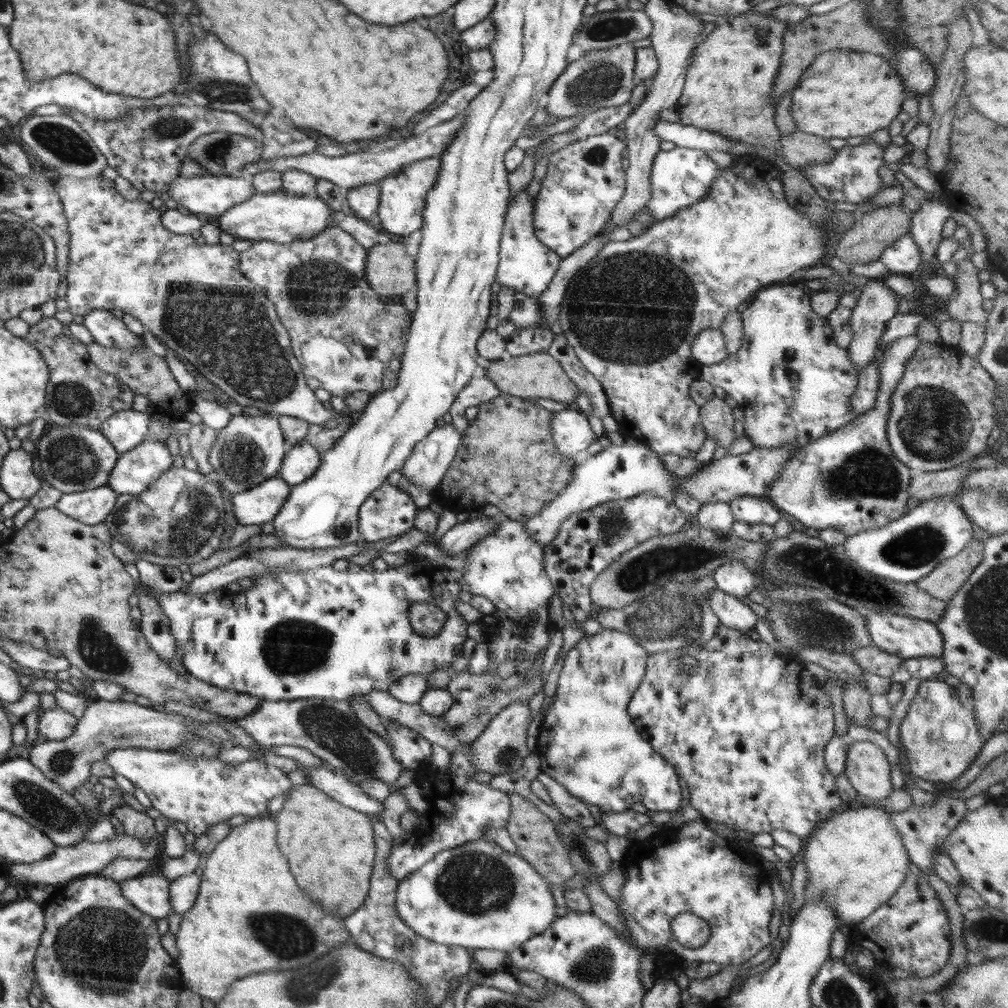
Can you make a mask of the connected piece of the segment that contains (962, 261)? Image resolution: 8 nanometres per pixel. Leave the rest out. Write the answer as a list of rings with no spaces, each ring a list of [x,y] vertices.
[[[955,257],[957,275],[955,279],[955,293],[948,303],[946,312],[952,319],[984,323],[989,312],[982,307],[981,282],[978,278],[979,270],[966,257]]]

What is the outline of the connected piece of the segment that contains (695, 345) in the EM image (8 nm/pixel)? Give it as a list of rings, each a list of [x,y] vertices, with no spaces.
[[[719,328],[703,330],[692,341],[692,357],[702,366],[719,364],[729,356],[724,341]]]

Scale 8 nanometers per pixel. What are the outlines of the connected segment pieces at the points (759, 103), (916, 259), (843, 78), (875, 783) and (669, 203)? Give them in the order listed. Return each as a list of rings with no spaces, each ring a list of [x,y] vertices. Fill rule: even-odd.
[[[751,9],[741,14],[720,17],[716,21],[716,29],[698,42],[685,76],[682,94],[673,108],[681,114],[682,124],[697,126],[729,139],[759,144],[773,150],[779,146],[781,134],[775,125],[775,105],[774,98],[771,98],[771,88],[782,64],[783,36],[787,25],[771,18],[771,11],[752,13]]]
[[[910,234],[902,236],[898,241],[888,246],[879,258],[892,275],[914,277],[920,269],[921,256],[916,242]]]
[[[848,49],[828,50],[819,54],[812,62],[812,68],[805,71],[799,85],[791,94],[791,115],[797,130],[814,134],[825,139],[850,138],[851,136],[868,136],[875,130],[888,128],[890,122],[898,116],[904,100],[907,99],[905,84],[883,56]],[[822,60],[830,62],[828,68],[822,70]]]
[[[850,740],[844,774],[867,804],[877,805],[894,789],[885,752],[870,741]]]
[[[678,146],[670,151],[660,151],[653,160],[650,177],[652,192],[645,209],[650,211],[653,218],[650,226],[702,200],[706,196],[708,185],[712,186],[718,175],[719,166],[703,150]]]

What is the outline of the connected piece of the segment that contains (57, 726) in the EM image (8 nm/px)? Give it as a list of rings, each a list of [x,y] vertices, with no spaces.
[[[62,708],[45,710],[38,720],[38,733],[44,735],[48,741],[61,741],[74,734],[79,720],[70,712]]]

